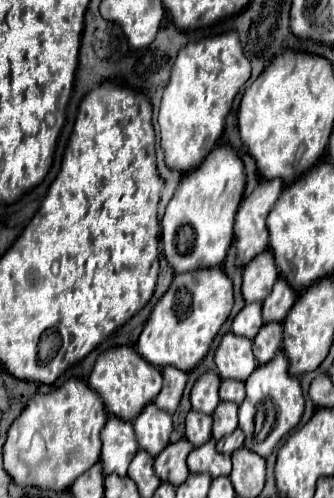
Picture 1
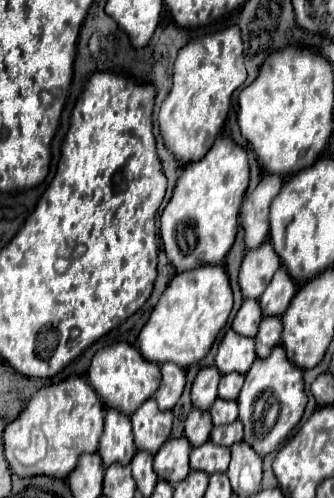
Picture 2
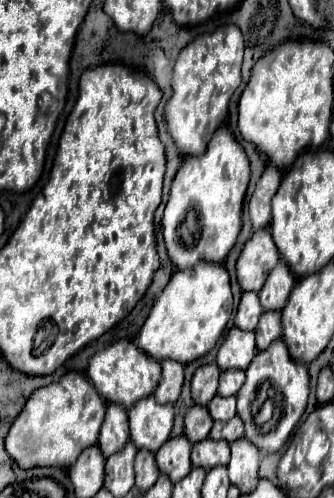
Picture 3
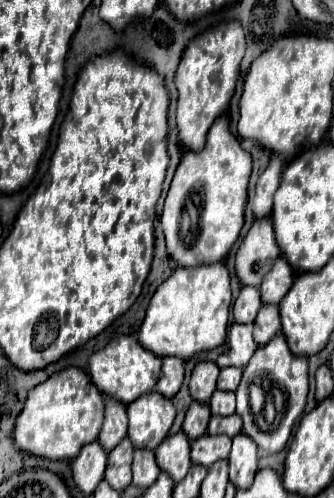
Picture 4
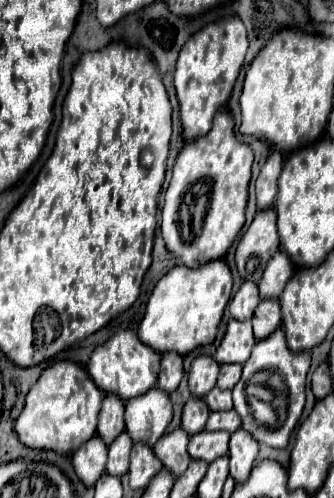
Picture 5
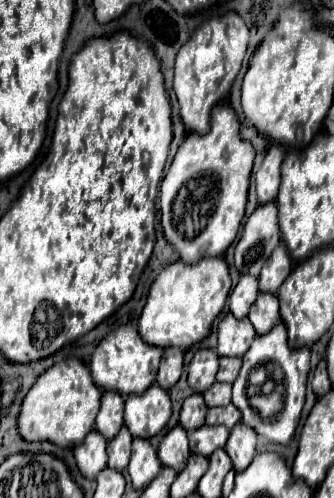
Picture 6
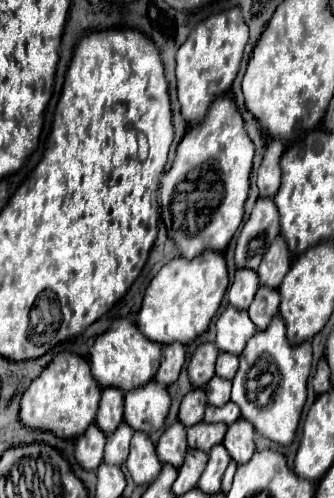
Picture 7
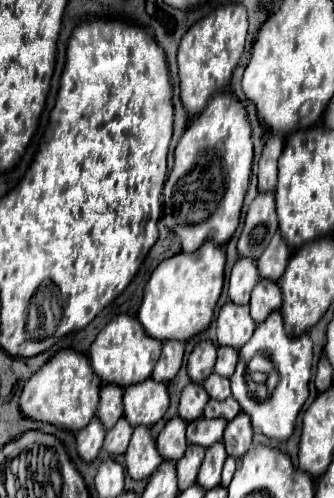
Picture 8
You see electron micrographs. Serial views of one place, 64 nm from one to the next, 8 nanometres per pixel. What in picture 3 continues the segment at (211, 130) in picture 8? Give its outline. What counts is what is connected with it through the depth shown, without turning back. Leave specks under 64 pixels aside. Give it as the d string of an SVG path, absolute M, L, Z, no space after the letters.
M218 128L204 156L186 156L176 172L170 198L162 216L162 232L170 260L178 270L196 266L200 260L224 262L242 228L242 206L250 180L250 162L242 146Z

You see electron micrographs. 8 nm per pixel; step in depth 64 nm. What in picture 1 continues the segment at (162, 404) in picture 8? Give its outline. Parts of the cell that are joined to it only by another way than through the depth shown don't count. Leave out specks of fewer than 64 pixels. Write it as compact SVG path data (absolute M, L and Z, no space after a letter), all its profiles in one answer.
M156 404L144 406L132 424L136 430L138 446L144 448L150 456L158 456L170 442L172 416L168 412L160 412Z

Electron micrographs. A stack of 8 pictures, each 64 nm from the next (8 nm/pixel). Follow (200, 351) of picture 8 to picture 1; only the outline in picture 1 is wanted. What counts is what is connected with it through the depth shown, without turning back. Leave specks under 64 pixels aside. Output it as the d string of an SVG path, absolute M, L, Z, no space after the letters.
M204 372L190 394L192 400L192 410L204 412L204 414L212 414L216 404L220 402L218 398L218 386L220 386L220 376L216 372Z

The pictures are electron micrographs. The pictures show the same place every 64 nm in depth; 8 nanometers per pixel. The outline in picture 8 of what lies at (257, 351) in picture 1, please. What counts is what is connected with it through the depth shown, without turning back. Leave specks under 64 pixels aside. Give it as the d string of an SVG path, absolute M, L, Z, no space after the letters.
M260 278L250 298L250 316L254 318L254 322L266 320L266 316L272 310L278 310L280 304L282 304L282 296L280 296L278 284L274 280Z

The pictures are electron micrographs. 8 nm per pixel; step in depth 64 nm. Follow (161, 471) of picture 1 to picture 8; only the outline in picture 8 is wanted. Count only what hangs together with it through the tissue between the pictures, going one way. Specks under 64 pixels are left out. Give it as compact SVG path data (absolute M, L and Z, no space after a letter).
M180 416L166 422L162 432L156 438L158 452L164 460L180 460L180 456L186 450L186 420L180 420Z

